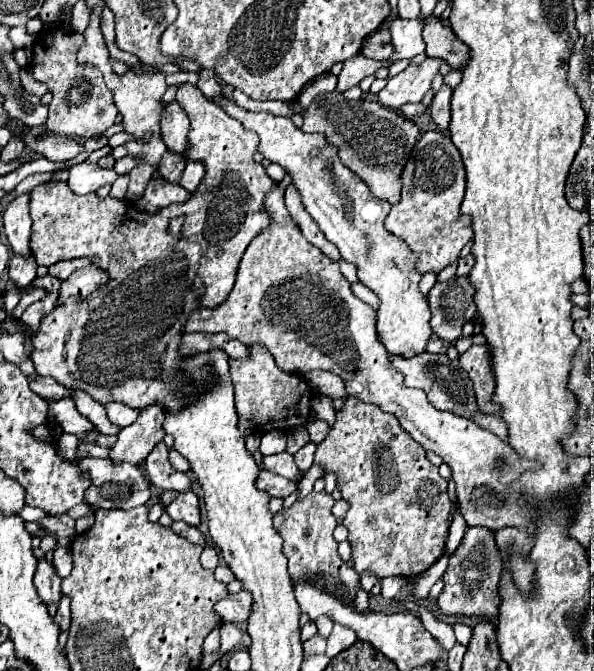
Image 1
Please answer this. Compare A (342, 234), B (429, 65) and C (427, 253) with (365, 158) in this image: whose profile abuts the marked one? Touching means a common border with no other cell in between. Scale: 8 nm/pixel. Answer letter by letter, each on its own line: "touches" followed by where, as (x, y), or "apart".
A: touches (345, 165)
B: touches (381, 104)
C: touches (403, 171)

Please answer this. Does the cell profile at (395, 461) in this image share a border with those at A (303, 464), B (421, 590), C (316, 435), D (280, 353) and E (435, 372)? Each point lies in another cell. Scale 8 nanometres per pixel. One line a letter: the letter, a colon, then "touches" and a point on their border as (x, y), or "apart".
A: touches (314, 454)
B: touches (431, 565)
C: touches (325, 437)
D: touches (392, 415)
E: apart

